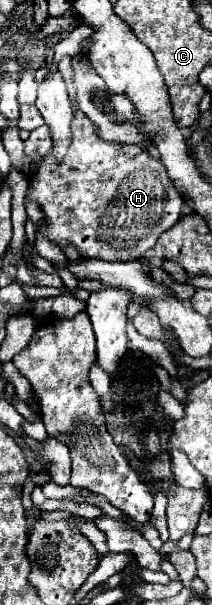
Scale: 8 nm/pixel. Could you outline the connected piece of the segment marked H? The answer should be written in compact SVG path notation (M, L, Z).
M82 114L74 116L70 128L72 142L68 146L66 158L62 158L62 162L54 162L54 158L50 158L48 154L28 176L26 198L40 204L44 214L44 220L36 226L36 232L44 234L60 250L74 246L80 256L88 258L114 262L132 262L142 258L142 254L154 248L154 242L158 242L158 234L162 234L162 230L170 230L170 226L178 222L184 206L182 196L166 174L166 166L162 166L158 158L136 146L122 146L120 142L106 142L98 138L98 128L94 128L94 124Z

